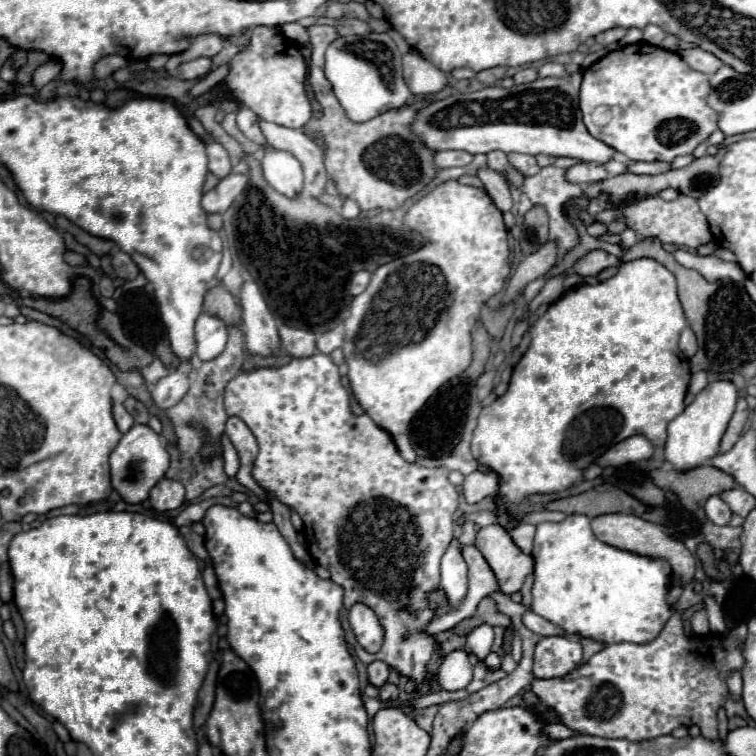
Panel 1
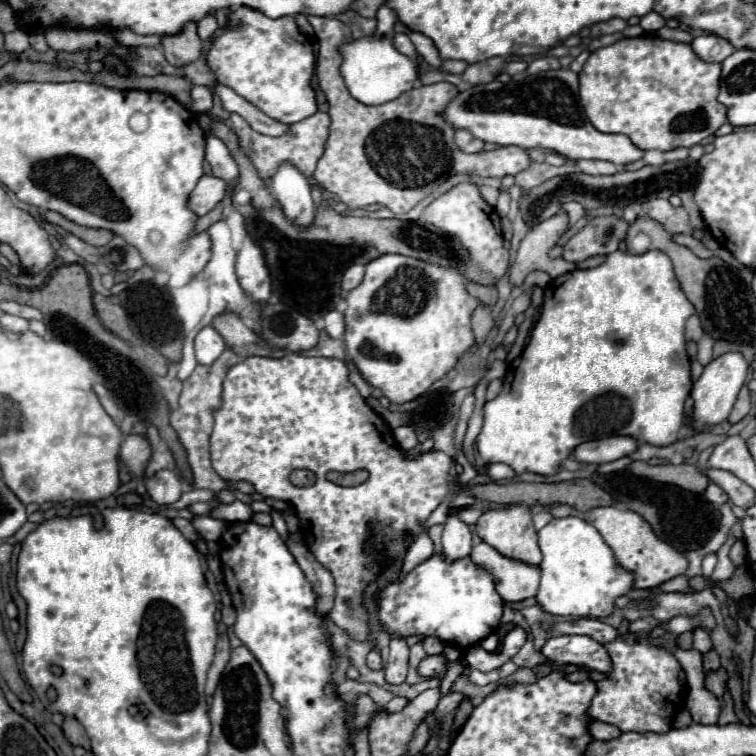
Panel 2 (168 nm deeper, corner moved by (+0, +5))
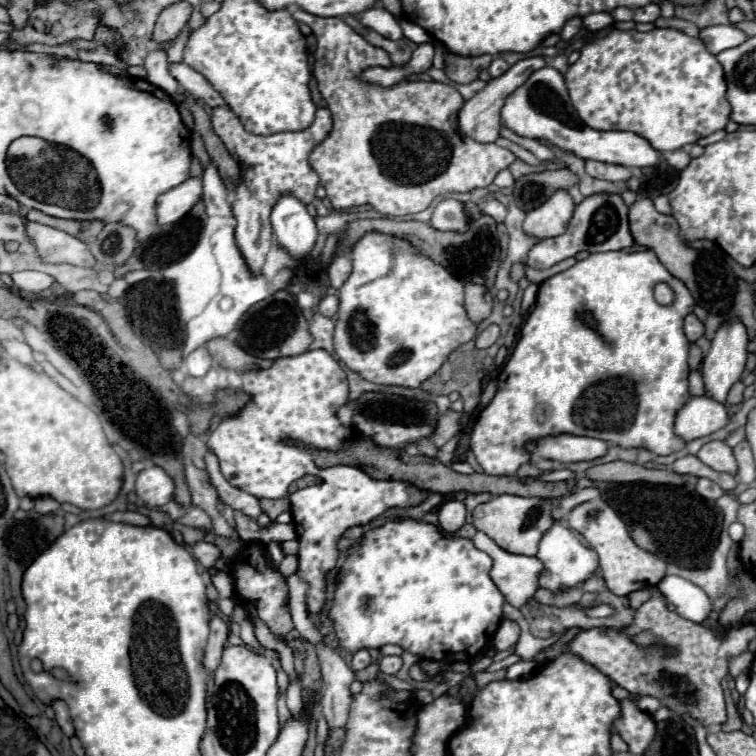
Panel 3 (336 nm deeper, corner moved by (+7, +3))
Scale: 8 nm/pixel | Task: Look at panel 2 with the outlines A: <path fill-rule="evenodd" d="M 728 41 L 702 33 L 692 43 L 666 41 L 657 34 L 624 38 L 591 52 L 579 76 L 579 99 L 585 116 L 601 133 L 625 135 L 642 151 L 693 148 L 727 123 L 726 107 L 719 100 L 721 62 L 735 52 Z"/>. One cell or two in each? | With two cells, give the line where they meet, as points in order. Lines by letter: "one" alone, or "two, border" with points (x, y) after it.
A: two, border (690, 43), (692, 50), (702, 60), (718, 62), (720, 64)

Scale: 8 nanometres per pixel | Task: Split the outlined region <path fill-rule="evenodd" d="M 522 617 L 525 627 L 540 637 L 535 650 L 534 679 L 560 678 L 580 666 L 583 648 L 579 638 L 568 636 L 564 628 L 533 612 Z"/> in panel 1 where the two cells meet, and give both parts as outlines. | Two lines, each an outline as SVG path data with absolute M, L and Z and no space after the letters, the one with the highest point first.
M527 612L524 614L523 624L528 630L538 634L539 637L549 637L549 636L565 636L568 637L567 632L561 626L556 626L554 622L549 622L549 620L542 618L538 614L533 612Z
M565 636L540 637L535 650L534 679L566 676L580 666L583 656L579 638Z

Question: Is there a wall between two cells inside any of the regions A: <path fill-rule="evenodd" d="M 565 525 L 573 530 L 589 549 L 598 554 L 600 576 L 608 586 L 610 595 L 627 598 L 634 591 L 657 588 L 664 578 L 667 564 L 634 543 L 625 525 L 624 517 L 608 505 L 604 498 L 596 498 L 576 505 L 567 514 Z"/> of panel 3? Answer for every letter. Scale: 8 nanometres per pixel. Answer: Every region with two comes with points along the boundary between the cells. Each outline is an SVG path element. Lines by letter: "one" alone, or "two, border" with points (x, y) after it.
A: one

